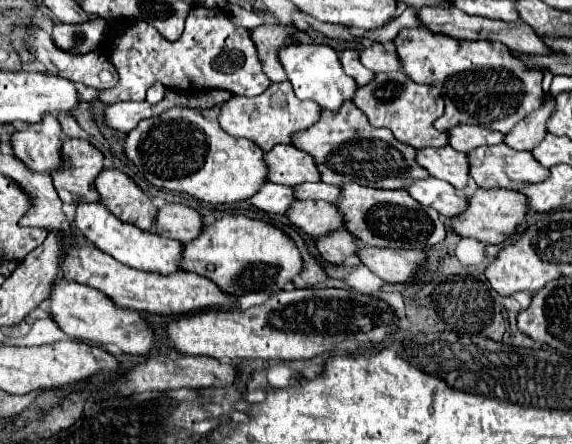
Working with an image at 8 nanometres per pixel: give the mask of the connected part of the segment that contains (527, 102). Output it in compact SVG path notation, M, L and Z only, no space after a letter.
M423 27L401 29L393 43L405 75L415 83L435 83L443 93L447 107L433 123L437 131L447 133L455 125L471 123L505 135L531 111L541 107L543 75L527 69L503 43L435 35Z

